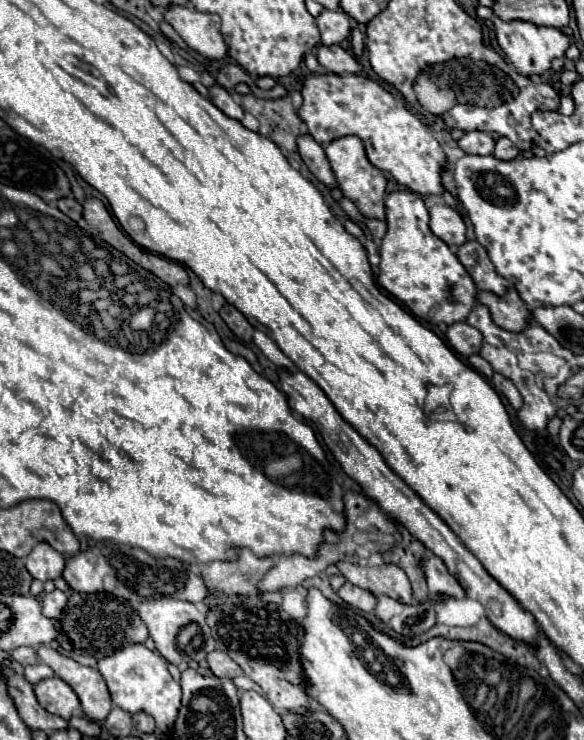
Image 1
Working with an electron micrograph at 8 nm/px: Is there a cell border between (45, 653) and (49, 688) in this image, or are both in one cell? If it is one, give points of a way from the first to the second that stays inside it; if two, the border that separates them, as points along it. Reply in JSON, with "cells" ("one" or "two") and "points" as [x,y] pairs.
{"cells":"two","points":[[54,675],[57,675],[59,676],[59,678],[62,678],[75,691],[75,694],[77,694],[77,696],[79,697],[80,710]]}

